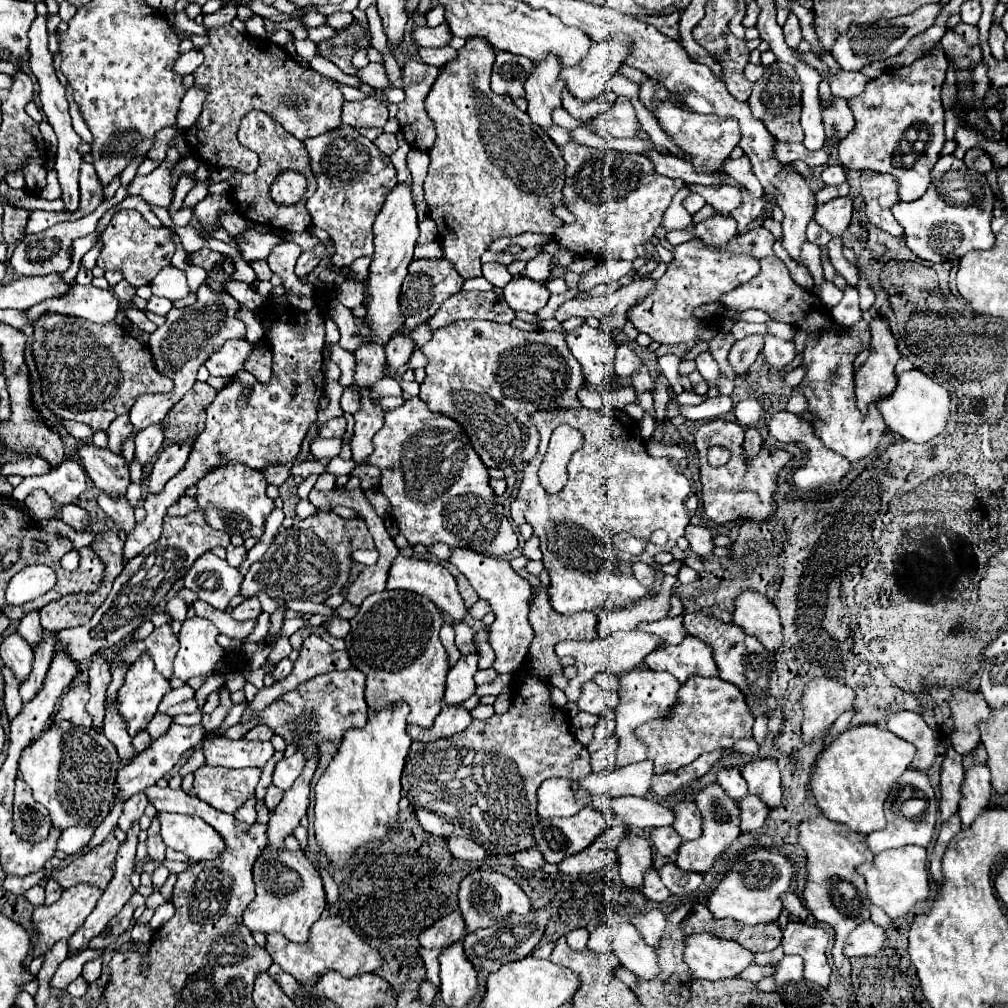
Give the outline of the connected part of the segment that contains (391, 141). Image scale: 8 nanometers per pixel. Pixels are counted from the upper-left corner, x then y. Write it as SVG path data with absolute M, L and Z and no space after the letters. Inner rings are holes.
M382 133L378 139L374 139L374 145L376 145L384 155L388 155L388 157L398 149L396 135L390 135L390 133Z

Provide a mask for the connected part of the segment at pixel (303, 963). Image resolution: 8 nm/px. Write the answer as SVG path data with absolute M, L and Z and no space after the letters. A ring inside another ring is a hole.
M320 917L312 925L306 943L292 943L280 933L268 933L266 951L272 955L274 963L278 963L288 975L292 975L300 983L308 983L328 971L338 971L344 977L354 977L362 973L372 973L376 967L380 967L380 957L376 955L376 951L372 951L372 947L368 947L340 917Z

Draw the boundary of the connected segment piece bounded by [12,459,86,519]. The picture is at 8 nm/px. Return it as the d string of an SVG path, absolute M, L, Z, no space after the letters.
M76 459L62 461L58 467L54 467L46 475L24 477L22 483L14 489L12 497L22 501L26 497L26 493L30 493L32 489L44 489L52 497L52 501L54 501L52 519L58 519L60 509L64 505L70 505L86 489L86 475L84 475L84 469L80 467L80 463L76 463Z

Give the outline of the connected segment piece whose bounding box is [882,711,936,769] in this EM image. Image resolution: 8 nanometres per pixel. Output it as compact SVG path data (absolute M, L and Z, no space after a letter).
M898 711L884 719L882 723L888 731L898 735L900 739L912 743L916 747L916 755L912 759L912 767L928 769L936 757L936 735L924 723L922 715L912 711Z

